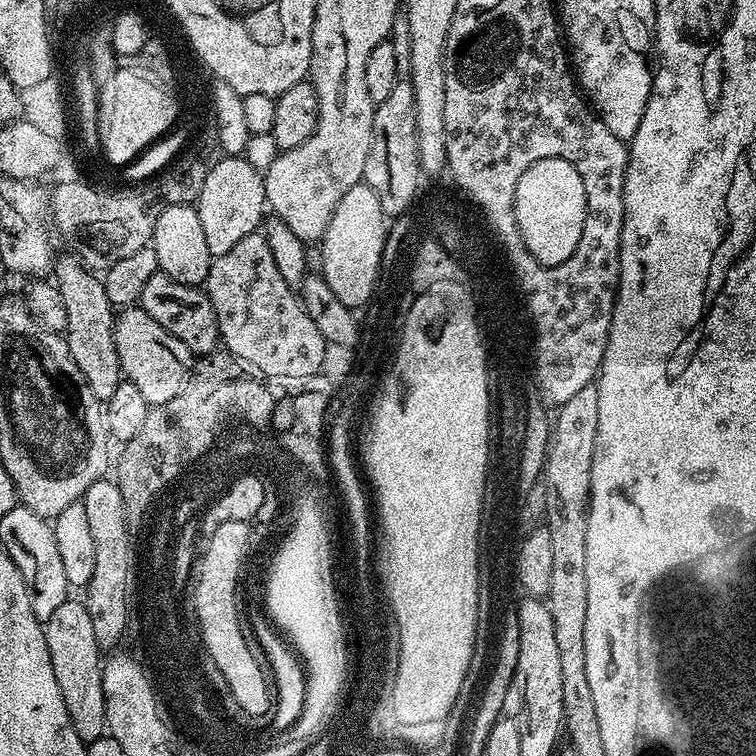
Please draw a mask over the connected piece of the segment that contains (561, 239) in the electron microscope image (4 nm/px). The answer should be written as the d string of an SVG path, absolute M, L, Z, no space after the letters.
M562 158L534 162L517 185L517 233L521 243L541 261L555 263L568 256L580 234L584 215L584 193L572 163Z

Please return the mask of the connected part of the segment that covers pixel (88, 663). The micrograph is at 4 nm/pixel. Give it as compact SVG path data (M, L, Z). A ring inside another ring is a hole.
M69 598L50 614L50 618L43 621L46 650L50 650L50 666L54 666L54 678L58 678L58 690L62 690L62 698L66 702L66 710L70 714L70 722L78 734L86 742L91 742L105 735L108 723L106 722L106 702L102 690L102 656L92 633L92 619L88 613L87 603L83 599Z

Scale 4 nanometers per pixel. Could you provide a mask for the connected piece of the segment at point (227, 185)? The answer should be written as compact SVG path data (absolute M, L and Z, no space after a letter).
M227 156L220 158L216 165L211 165L206 174L206 182L202 182L200 197L196 199L194 205L198 218L202 222L202 231L206 237L206 246L210 246L212 257L227 254L231 248L238 246L246 234L257 231L261 227L260 219L266 216L266 201L264 198L264 177L261 169L250 166L250 162L237 156Z

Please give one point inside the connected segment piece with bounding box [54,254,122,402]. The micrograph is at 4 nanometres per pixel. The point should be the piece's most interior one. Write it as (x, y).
(90, 316)

